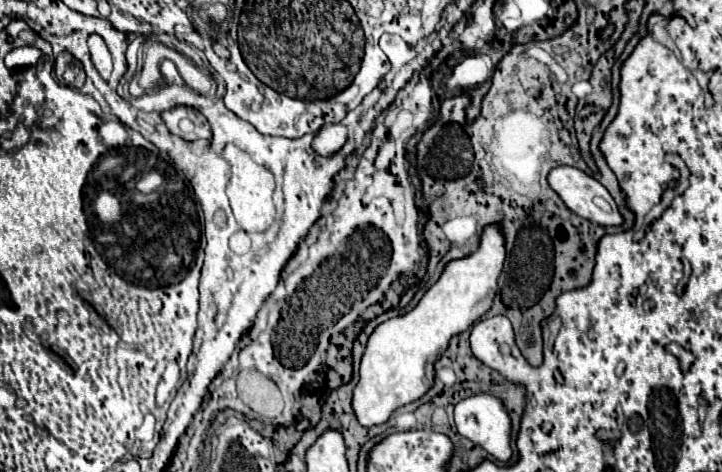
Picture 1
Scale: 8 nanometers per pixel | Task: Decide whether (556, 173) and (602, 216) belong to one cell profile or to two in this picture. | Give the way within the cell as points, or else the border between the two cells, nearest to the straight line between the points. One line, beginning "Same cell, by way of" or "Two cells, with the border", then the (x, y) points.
Same cell, by way of (576, 197)

